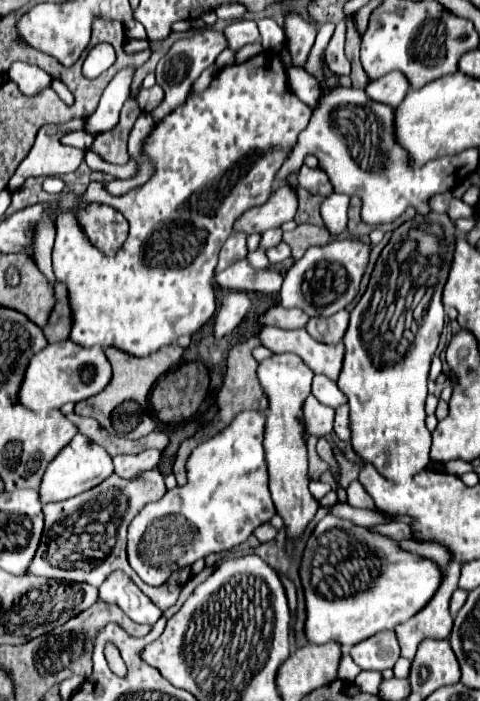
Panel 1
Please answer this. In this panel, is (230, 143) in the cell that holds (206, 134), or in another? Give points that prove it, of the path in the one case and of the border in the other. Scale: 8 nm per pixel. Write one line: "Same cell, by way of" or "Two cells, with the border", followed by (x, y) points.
Same cell, by way of (219, 136)

